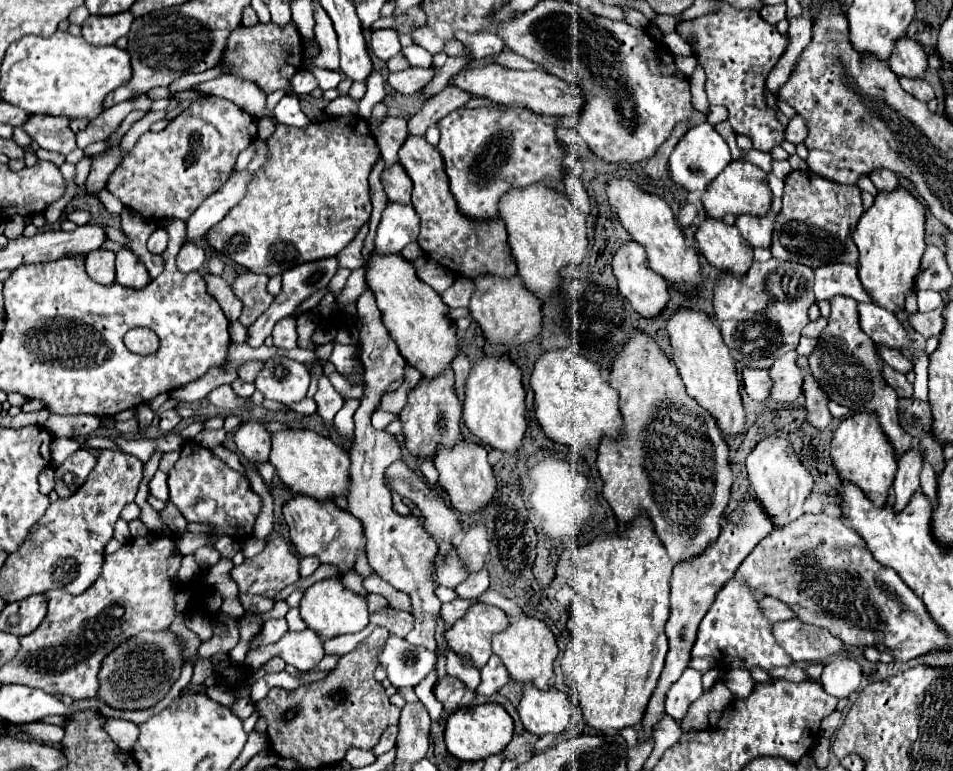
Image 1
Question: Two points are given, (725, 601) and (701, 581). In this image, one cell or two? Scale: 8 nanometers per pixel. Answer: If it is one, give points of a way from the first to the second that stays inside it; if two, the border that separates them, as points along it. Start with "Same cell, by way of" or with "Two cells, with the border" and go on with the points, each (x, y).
Two cells, with the border (693, 645), (696, 641), (699, 623), (705, 617), (706, 610), (713, 604), (718, 590), (721, 590), (721, 587), (731, 577), (736, 576)

